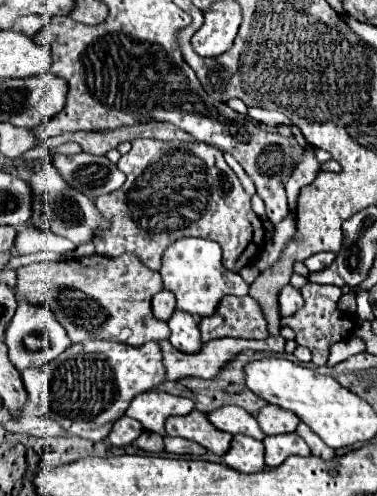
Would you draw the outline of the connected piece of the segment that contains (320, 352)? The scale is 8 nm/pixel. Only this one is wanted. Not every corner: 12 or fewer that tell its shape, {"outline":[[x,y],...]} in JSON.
{"outline":[[307,283],[305,307],[281,319],[297,345],[325,365],[329,347],[351,335],[355,319],[337,309],[341,289]]}

